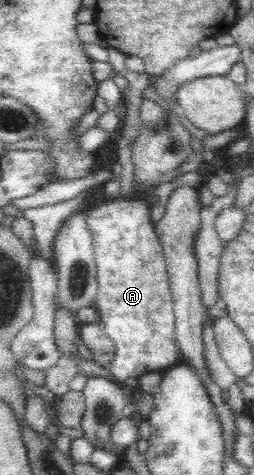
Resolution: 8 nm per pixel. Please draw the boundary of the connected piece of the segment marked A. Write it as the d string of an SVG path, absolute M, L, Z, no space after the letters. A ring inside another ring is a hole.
M100 199L86 209L86 226L89 227L93 254L98 275L94 308L103 330L114 342L116 355L110 363L112 375L125 382L129 378L140 379L149 372L164 371L180 361L181 355L175 340L175 315L168 272L166 271L162 245L150 219L150 203L144 200Z

